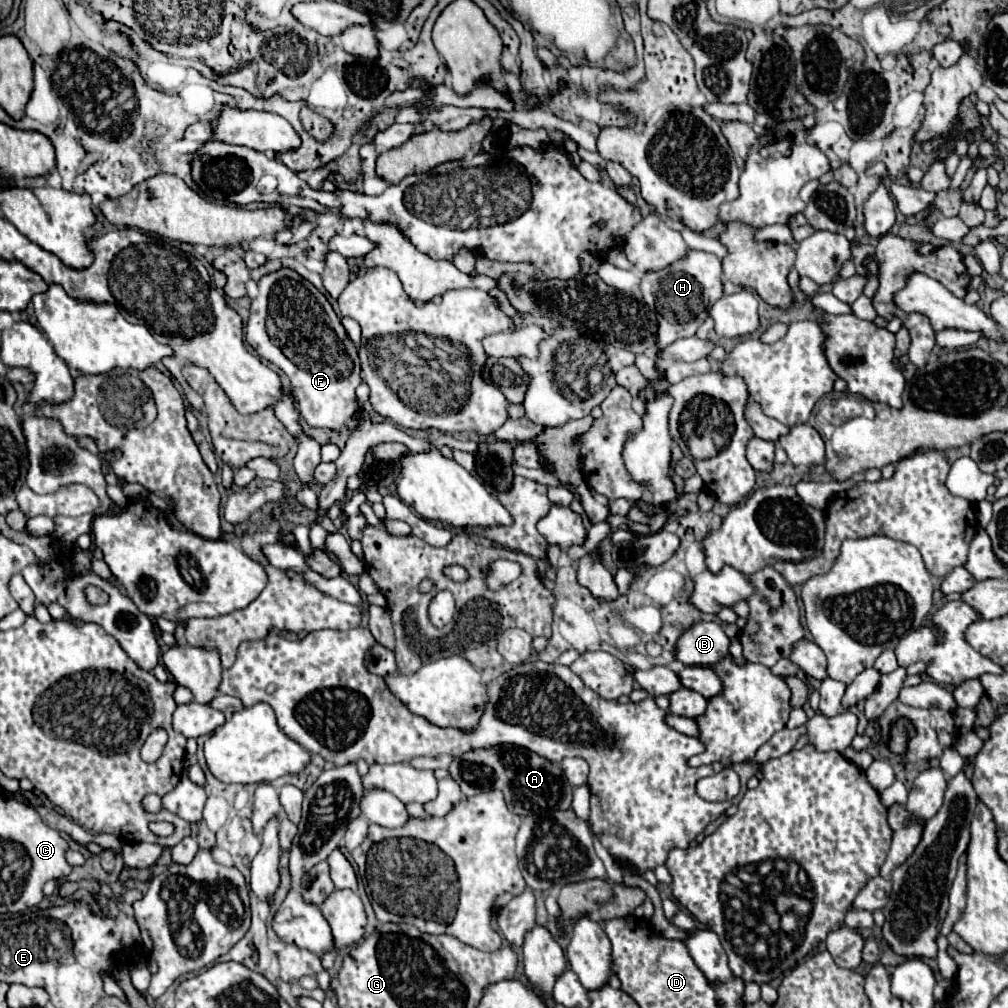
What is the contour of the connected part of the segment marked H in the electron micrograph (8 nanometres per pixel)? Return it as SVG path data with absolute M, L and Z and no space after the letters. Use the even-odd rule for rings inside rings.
M688 251L688 257L672 263L670 267L642 277L640 289L648 307L656 311L658 317L658 347L666 347L682 337L692 337L696 329L708 317L708 311L722 293L722 263L716 255L704 251Z

